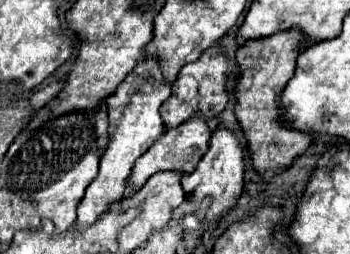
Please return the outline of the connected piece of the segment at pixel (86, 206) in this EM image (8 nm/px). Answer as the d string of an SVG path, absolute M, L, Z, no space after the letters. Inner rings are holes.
M144 58L136 64L136 68L126 76L126 80L118 86L118 90L108 98L108 116L110 116L110 144L100 158L98 176L86 188L86 194L78 206L78 220L76 228L84 230L96 218L106 212L108 204L118 200L126 190L126 180L132 174L134 162L156 142L158 136L164 134L166 126L160 118L160 106L172 96L172 84L164 80L160 58ZM152 78L152 80L150 80Z

